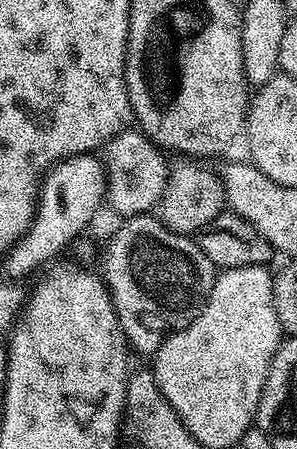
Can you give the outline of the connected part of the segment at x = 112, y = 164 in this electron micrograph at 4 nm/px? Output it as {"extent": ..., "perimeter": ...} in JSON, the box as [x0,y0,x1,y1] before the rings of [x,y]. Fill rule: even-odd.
{"extent":[101,130,169,218],"perimeter":[[[139,130],[119,132],[112,140],[107,141],[101,152],[101,159],[107,174],[107,195],[105,200],[109,208],[111,204],[112,210],[119,215],[119,218],[142,216],[150,213],[158,205],[160,198],[163,196],[163,185],[169,171],[168,161],[163,161],[162,155],[164,156],[164,153]]]}

